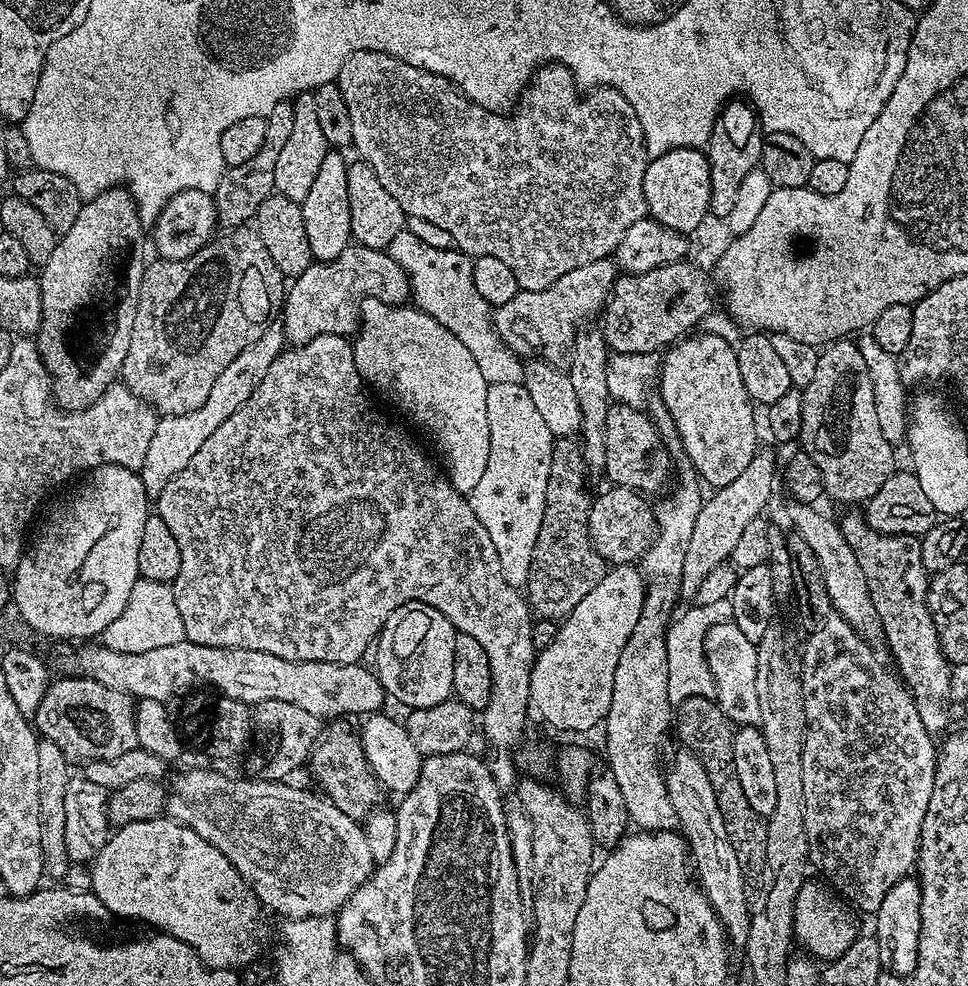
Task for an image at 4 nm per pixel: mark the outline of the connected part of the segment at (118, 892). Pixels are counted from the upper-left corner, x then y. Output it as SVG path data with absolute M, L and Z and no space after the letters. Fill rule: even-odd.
M171 818L143 820L142 822L130 822L126 826L115 829L106 842L106 846L102 846L102 850L96 855L95 860L91 861L90 868L92 868L90 890L100 899L102 906L106 906L106 910L113 917L125 916L128 920L145 920L148 923L145 925L166 932L169 936L189 944L198 954L200 961L210 968L236 970L239 969L239 964L248 964L255 958L256 951L260 948L259 942L256 941L260 936L260 912L262 913L260 901L256 899L256 895L252 893L252 887L244 881L242 874L238 874L238 870L234 870L230 858L226 858L226 854L222 854L222 850L214 850L214 846L210 846L210 842L206 842L206 838L194 834L194 830L190 830L184 824L179 824L177 820Z

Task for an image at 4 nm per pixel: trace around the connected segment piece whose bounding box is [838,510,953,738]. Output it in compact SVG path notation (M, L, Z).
M848 510L844 517L839 517L838 523L846 542L850 542L850 550L854 550L854 558L858 558L858 566L862 566L862 574L866 574L866 586L870 586L870 598L874 602L874 610L878 610L878 618L882 622L883 643L888 643L892 656L896 659L895 667L905 684L908 685L916 699L918 718L922 718L922 726L933 738L939 737L939 732L947 733L948 706L943 701L952 688L952 672L948 659L942 654L940 639L934 626L934 618L928 609L928 582L930 573L922 562L920 540L915 536L891 536L874 530L863 515L856 510Z

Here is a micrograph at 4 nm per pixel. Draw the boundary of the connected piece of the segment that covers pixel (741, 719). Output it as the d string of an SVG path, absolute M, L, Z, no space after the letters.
M731 622L714 625L706 634L704 653L710 674L716 683L715 701L736 726L756 726L760 722L758 708L758 658L756 645Z

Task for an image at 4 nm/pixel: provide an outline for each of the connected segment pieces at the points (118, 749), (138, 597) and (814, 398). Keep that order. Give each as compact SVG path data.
M65 675L60 679L64 680L49 683L46 698L36 711L34 727L41 737L54 742L70 762L113 760L138 746L133 697L81 676Z
M143 578L136 581L134 590L130 590L126 610L122 610L102 634L102 642L107 648L122 650L126 654L142 654L145 650L158 650L158 646L174 646L174 642L182 639L182 614L178 614L178 602L174 602L171 587Z
M855 339L833 340L819 353L814 378L802 389L802 430L798 441L799 447L822 470L824 491L836 500L849 500L849 505L866 502L890 478L894 471L892 452L894 446L886 440L878 426L877 411L874 410L874 389L870 380L870 370L862 356L862 350Z

